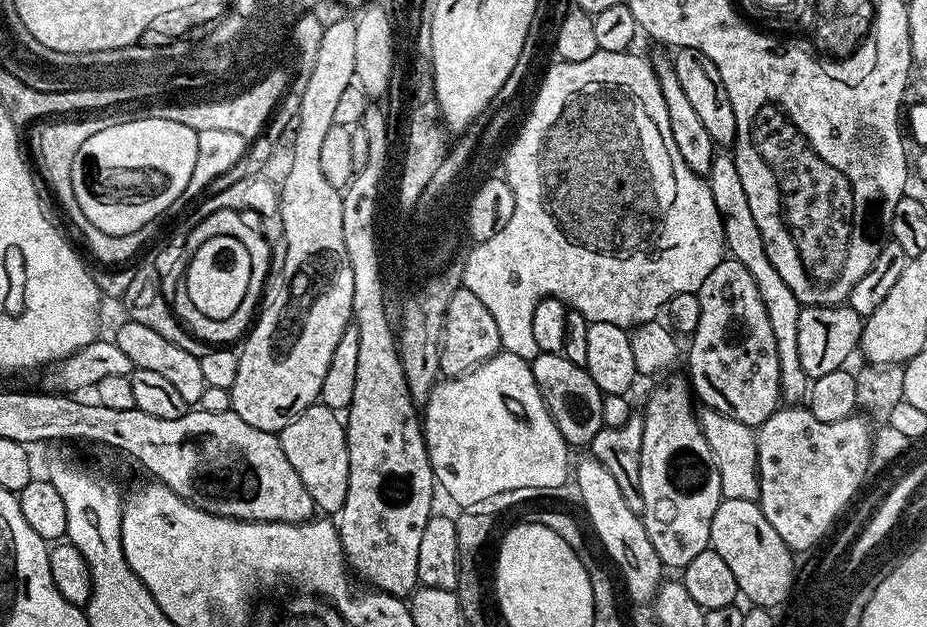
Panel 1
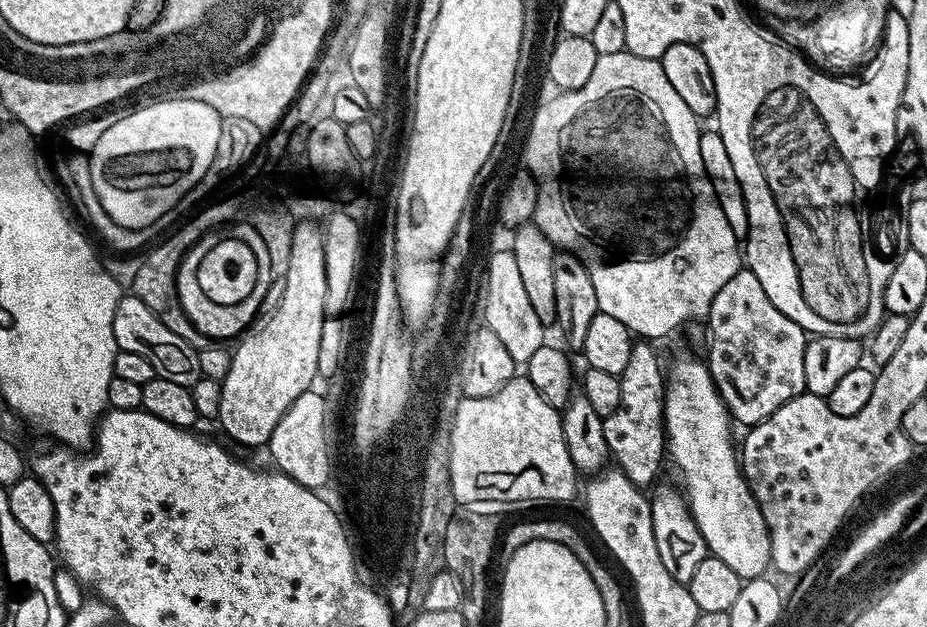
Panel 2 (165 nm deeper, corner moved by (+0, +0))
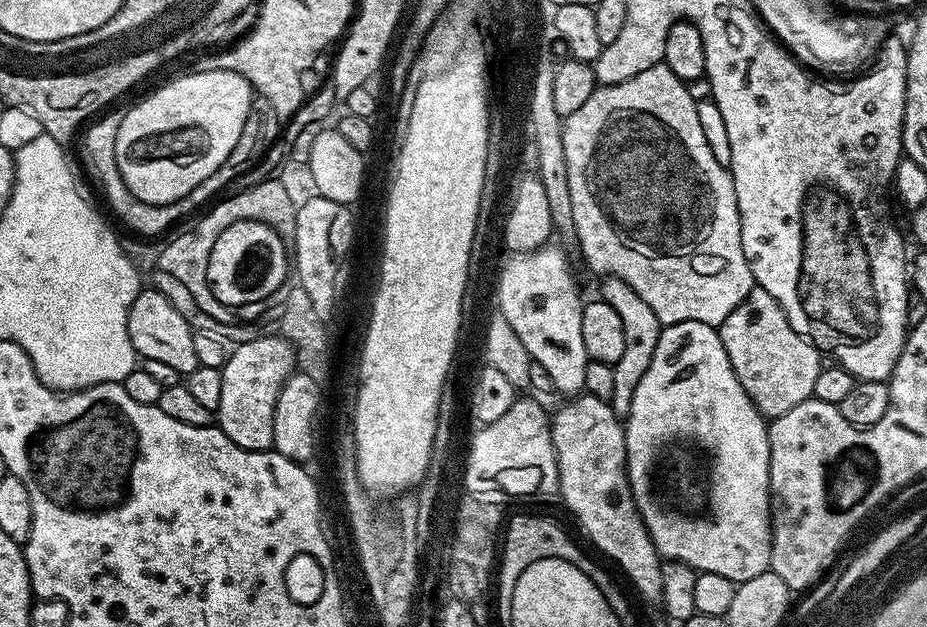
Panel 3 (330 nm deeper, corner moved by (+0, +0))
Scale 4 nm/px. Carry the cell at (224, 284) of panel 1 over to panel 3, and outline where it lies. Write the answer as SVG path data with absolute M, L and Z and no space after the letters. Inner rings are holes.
M236 220L219 235L210 253L209 288L218 302L232 310L244 303L267 301L280 287L279 292L285 287L287 276L290 276L290 252L286 242L260 220Z

